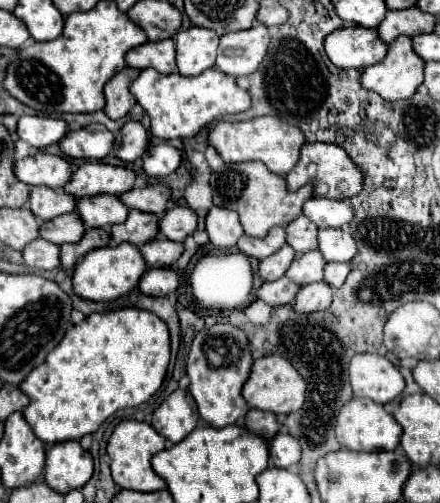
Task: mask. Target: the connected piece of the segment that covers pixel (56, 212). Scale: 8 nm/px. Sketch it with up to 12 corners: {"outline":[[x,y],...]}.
{"outline":[[33,187],[29,209],[55,219],[75,209],[77,197],[63,189]]}

